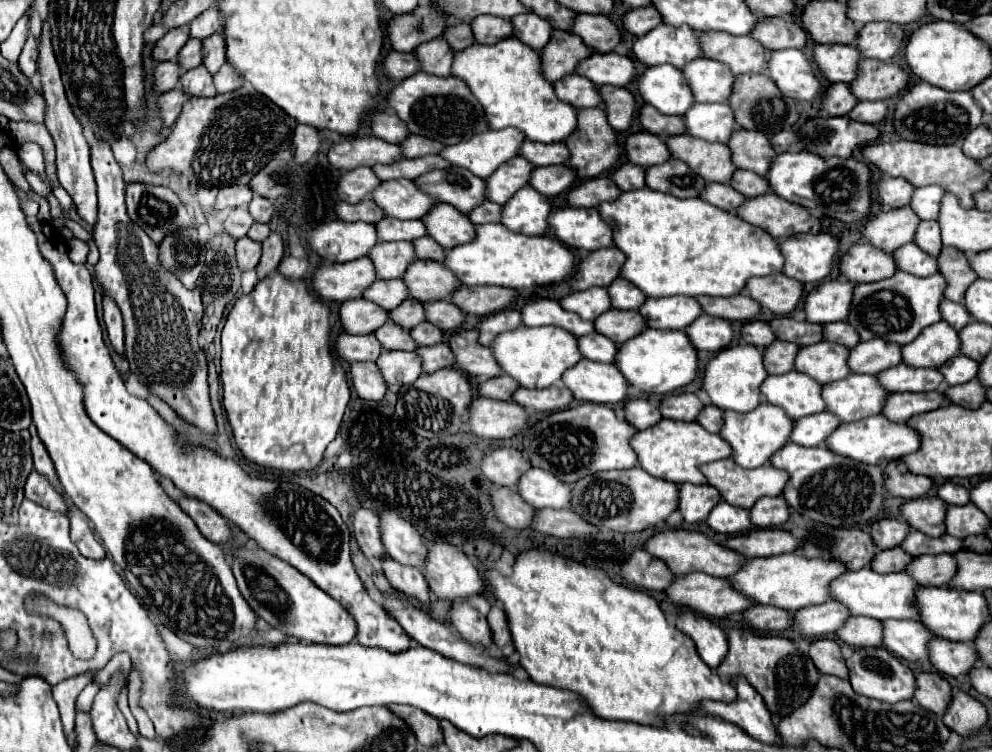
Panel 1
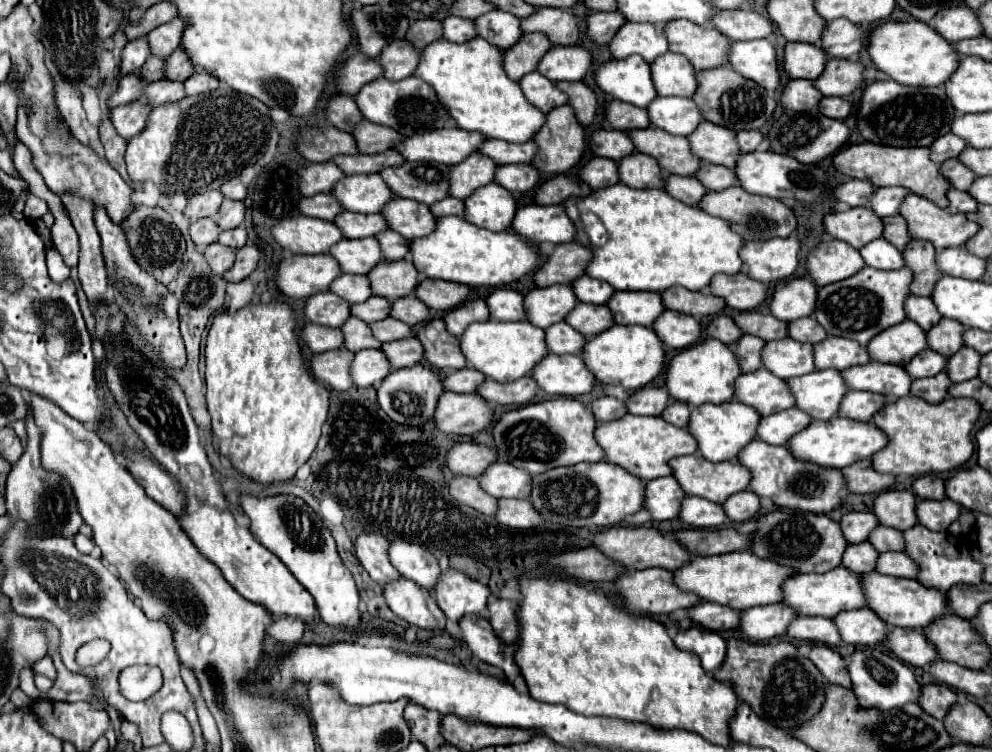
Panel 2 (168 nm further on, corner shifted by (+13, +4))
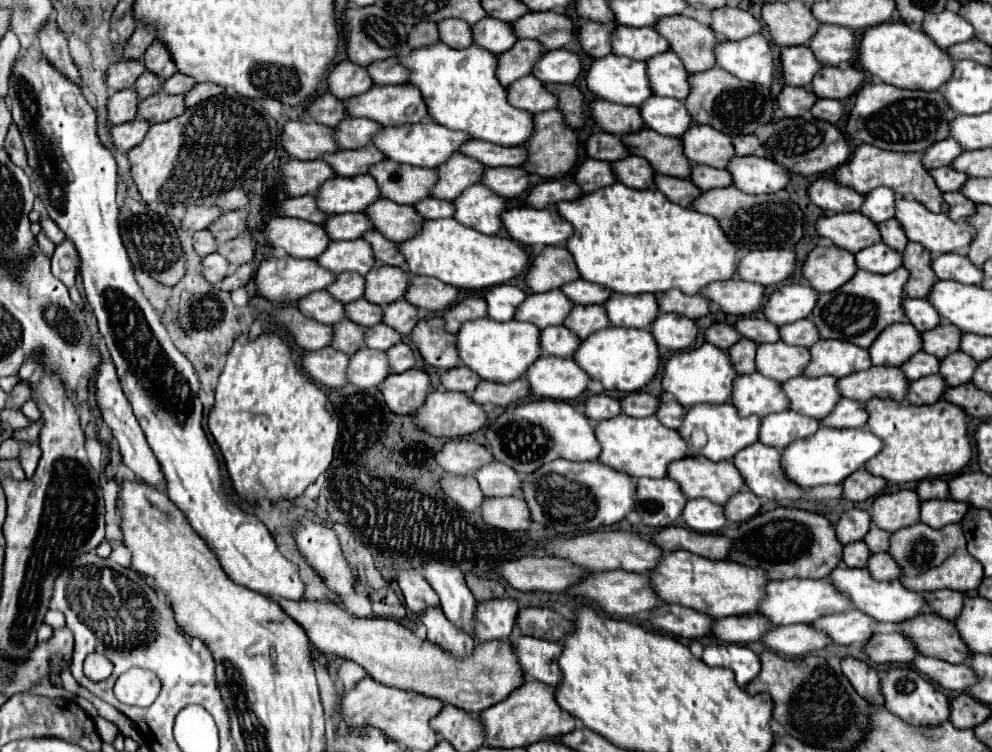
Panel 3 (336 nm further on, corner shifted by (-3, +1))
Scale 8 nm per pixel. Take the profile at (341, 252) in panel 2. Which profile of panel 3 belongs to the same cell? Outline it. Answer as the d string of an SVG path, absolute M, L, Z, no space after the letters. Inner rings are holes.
M364 239L332 241L332 247L328 247L324 255L320 255L318 263L336 275L344 271L366 275L376 265L376 257L370 243L366 243Z

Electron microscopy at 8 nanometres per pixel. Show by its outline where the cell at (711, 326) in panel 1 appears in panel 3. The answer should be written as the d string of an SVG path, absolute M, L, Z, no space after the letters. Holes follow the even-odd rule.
M662 313L652 323L652 335L660 347L670 351L682 351L694 345L698 337L698 325L684 315Z

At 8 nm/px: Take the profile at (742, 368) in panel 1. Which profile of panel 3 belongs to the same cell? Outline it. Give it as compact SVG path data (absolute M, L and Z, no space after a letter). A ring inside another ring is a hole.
M704 343L698 349L676 353L666 363L662 387L664 391L672 393L684 407L694 407L700 403L728 403L732 399L732 387L736 377L738 373L730 361L730 355L716 345Z

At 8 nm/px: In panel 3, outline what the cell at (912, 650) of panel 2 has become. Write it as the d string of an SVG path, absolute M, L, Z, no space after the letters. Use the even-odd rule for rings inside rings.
M878 633L876 639L866 645L866 655L874 663L910 663L920 651L904 633Z

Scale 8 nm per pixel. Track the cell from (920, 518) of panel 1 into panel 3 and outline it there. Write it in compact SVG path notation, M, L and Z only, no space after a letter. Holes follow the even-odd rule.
M898 491L878 495L872 505L872 521L880 529L898 531L902 527L912 527L920 523L920 499L916 491Z

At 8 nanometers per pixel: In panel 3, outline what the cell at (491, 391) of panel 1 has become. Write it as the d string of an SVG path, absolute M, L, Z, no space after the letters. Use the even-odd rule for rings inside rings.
M460 365L460 367L454 367L450 371L444 371L440 381L448 391L462 391L466 395L472 395L472 391L480 385L482 379L480 379L480 375L476 375L468 367Z

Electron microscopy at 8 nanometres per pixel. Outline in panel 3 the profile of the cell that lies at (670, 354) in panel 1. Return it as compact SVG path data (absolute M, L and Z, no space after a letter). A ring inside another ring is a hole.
M608 327L608 331L598 331L582 341L582 347L574 355L576 363L592 377L598 379L608 391L634 393L646 387L660 367L660 351L654 335L648 329L618 329Z

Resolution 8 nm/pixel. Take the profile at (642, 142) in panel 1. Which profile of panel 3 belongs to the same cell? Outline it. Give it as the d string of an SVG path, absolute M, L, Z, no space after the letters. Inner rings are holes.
M604 131L594 133L586 141L586 153L592 159L600 159L600 161L608 161L608 163L626 159L630 155L630 151L624 147L624 143L618 135L610 135Z

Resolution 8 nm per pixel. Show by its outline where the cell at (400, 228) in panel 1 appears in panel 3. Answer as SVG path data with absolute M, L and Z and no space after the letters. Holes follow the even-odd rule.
M332 215L332 219L328 219L324 227L328 227L334 241L360 239L366 231L374 229L368 215Z

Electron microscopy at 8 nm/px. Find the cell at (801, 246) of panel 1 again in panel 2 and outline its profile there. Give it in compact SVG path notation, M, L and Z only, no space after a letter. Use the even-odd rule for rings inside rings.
M794 236L788 238L772 238L772 240L764 240L764 242L748 242L742 250L740 250L740 258L742 258L742 272L754 280L760 280L764 284L770 282L778 282L788 278L796 266L798 266L798 252L800 252L800 240Z

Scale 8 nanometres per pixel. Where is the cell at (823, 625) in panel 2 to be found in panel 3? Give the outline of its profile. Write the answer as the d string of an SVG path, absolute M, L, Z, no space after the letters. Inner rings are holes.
M792 625L792 627L772 627L768 637L762 639L762 643L768 649L774 649L788 657L806 655L812 651L820 651L826 645L832 643L828 635L820 629L814 629L812 625Z

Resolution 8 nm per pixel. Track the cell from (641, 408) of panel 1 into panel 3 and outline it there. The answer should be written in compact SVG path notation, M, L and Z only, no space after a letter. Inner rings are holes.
M594 395L594 397L586 399L586 413L588 413L590 421L598 423L604 419L618 417L622 413L622 405L620 405L620 401L612 399L608 395Z

